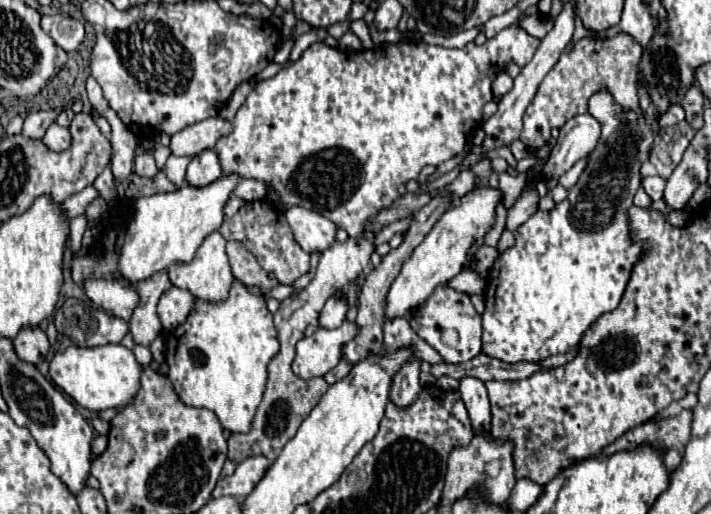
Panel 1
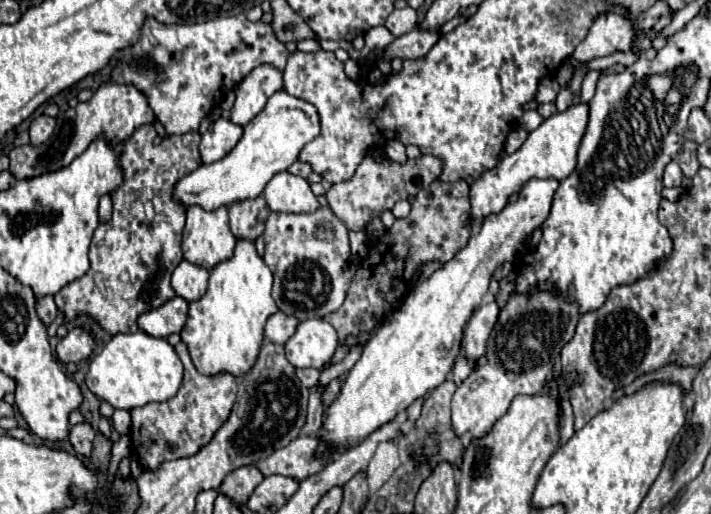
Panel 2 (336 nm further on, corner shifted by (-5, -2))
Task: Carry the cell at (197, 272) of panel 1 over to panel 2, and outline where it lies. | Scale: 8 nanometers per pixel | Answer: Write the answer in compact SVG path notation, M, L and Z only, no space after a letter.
M198 205L188 207L182 253L194 265L212 269L220 261L232 257L236 237L228 225L228 209L220 207L204 211Z

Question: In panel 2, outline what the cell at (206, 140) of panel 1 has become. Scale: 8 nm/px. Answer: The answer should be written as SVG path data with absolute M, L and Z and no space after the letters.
M258 65L236 87L236 101L230 119L238 125L252 121L266 105L268 97L282 89L282 71L274 65Z

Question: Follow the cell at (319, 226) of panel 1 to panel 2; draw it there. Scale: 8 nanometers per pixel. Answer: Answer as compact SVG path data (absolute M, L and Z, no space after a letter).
M280 171L270 179L264 197L272 211L282 213L312 213L320 207L308 181L288 171Z

